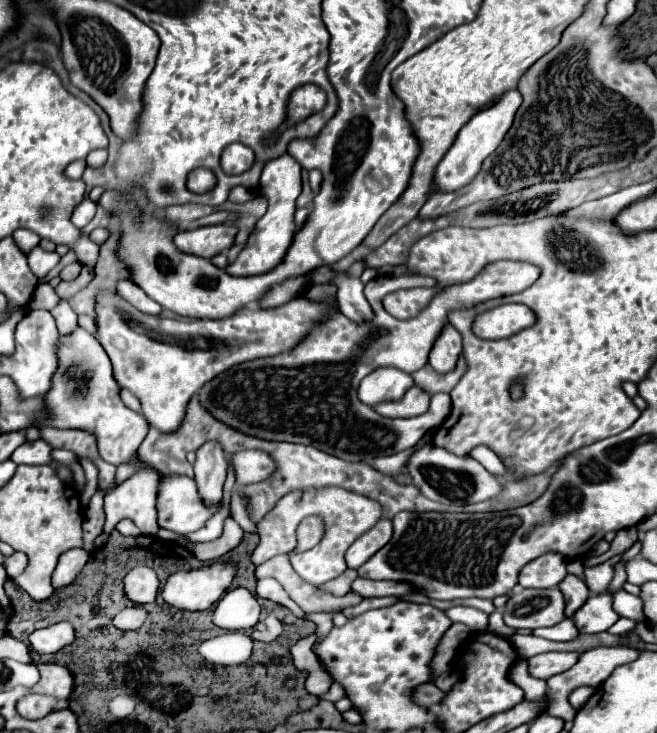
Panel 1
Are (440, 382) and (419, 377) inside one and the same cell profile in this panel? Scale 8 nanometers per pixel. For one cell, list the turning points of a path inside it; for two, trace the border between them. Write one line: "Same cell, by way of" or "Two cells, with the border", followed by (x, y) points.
Same cell, by way of (430, 386)

